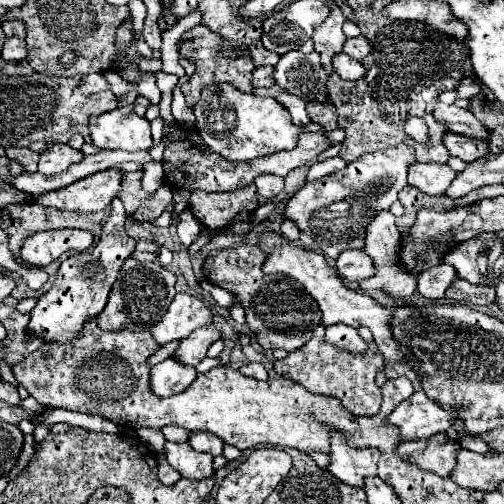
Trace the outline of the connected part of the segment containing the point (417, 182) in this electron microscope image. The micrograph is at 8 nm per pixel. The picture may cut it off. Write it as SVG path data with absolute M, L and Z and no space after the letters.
M414 162L408 170L408 184L416 186L424 194L444 194L452 180L458 176L448 164L430 164L430 162Z

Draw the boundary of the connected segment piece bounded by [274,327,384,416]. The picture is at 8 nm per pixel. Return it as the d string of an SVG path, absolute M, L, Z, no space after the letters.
M360 327L358 332L368 343L368 350L364 354L352 354L328 344L322 338L312 338L302 348L290 352L284 360L276 360L274 370L276 374L304 386L312 394L338 398L340 404L356 416L376 416L382 404L382 392L374 384L374 376L376 370L384 366L384 356L376 350L378 346L374 344L372 333L367 327Z

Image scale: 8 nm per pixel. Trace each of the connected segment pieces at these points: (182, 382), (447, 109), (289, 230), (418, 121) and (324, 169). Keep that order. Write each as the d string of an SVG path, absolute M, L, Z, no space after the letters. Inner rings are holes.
M166 358L164 362L152 366L152 390L154 394L166 398L172 394L178 394L182 390L186 390L194 378L198 376L194 366L186 366L176 358Z
M438 102L432 116L438 122L444 122L450 132L464 134L464 136L470 136L470 138L486 138L486 130L482 130L482 122L478 122L474 118L474 114L470 114L468 110L462 110L454 104L448 106L448 104Z
M284 218L282 222L280 222L280 232L286 236L286 238L290 238L290 240L298 240L298 226L290 220L290 218Z
M410 118L406 122L406 132L408 132L408 136L412 136L418 142L428 140L428 126L426 126L426 122L422 118Z
M336 156L336 158L328 158L328 160L324 160L324 162L316 162L316 164L310 166L308 182L310 182L310 180L316 180L316 178L324 178L324 176L336 172L336 170L342 170L344 166L346 166L346 162L344 162L342 158L338 158L338 156Z

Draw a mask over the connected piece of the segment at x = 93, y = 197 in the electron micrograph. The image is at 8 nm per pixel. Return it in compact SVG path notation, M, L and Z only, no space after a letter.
M108 168L96 174L90 174L78 182L72 182L64 188L50 190L38 198L34 204L50 206L56 210L74 210L74 212L94 212L110 206L112 198L120 190L120 170Z

